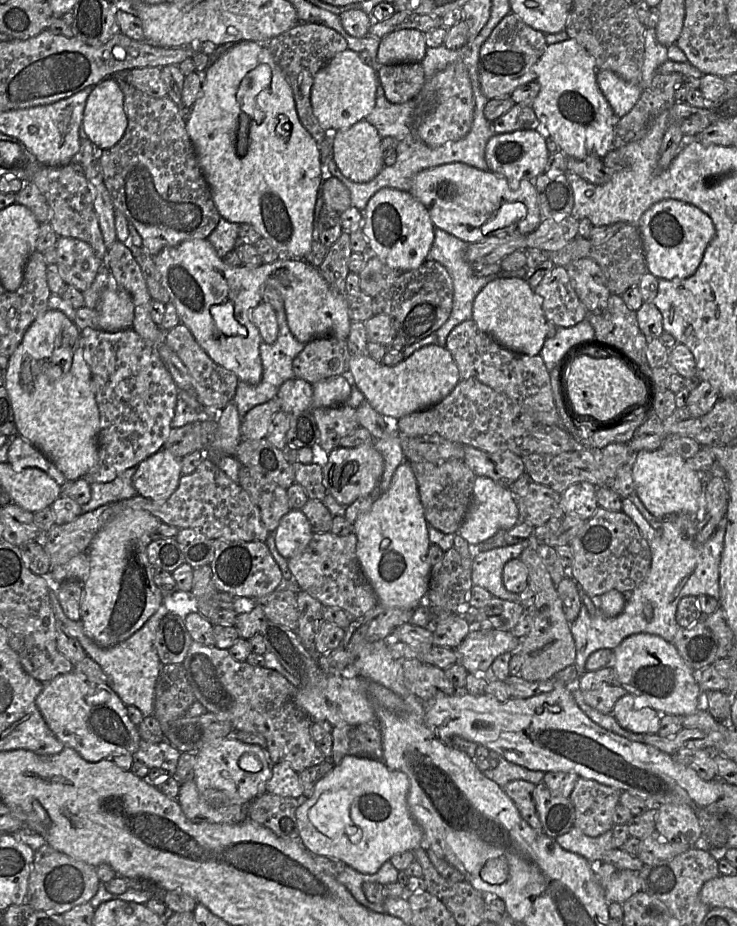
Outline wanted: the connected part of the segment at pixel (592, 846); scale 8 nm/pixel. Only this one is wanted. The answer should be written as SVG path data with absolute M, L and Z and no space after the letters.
M573 827L555 840L564 850L578 854L591 863L603 862L604 854L614 848L612 829L598 837L589 837L578 827Z

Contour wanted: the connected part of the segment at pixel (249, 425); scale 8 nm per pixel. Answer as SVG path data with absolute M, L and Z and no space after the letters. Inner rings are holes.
M276 396L250 409L241 419L242 440L266 439L271 421L279 411L281 411L281 404Z

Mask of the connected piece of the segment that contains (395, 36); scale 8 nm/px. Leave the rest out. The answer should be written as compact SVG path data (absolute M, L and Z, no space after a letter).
M417 29L394 31L380 40L377 61L380 65L421 62L427 45L424 33Z

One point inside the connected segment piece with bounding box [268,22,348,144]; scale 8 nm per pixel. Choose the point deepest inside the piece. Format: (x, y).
(301, 52)

